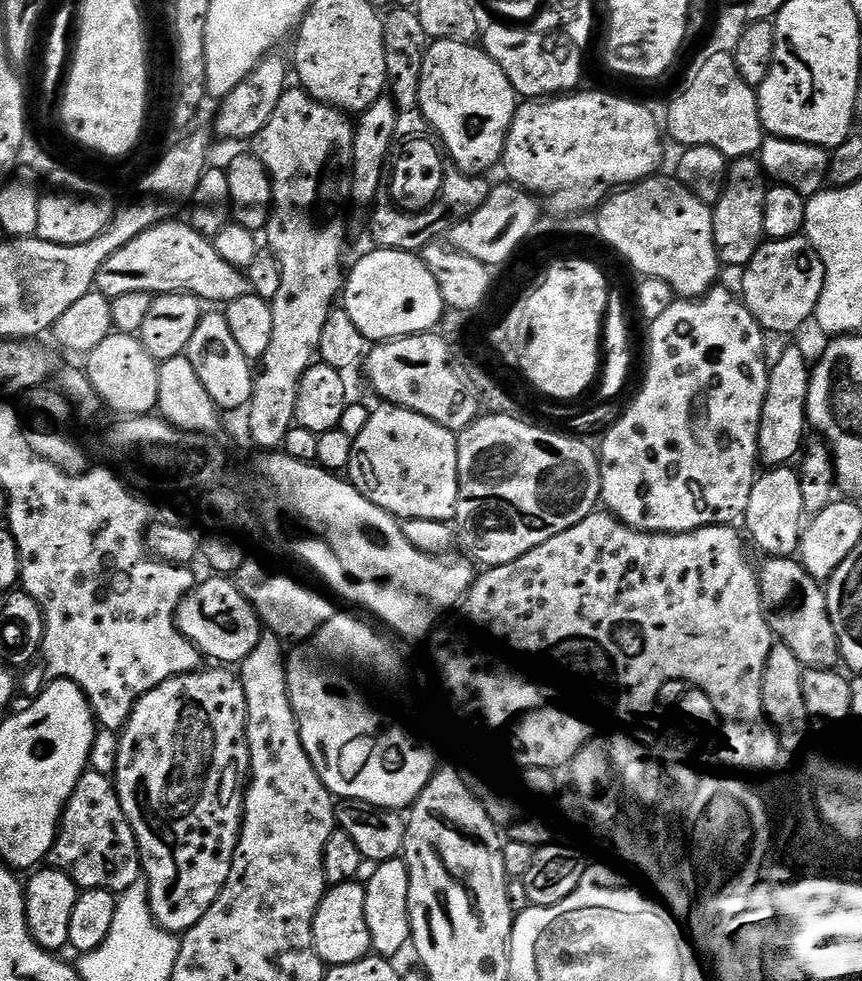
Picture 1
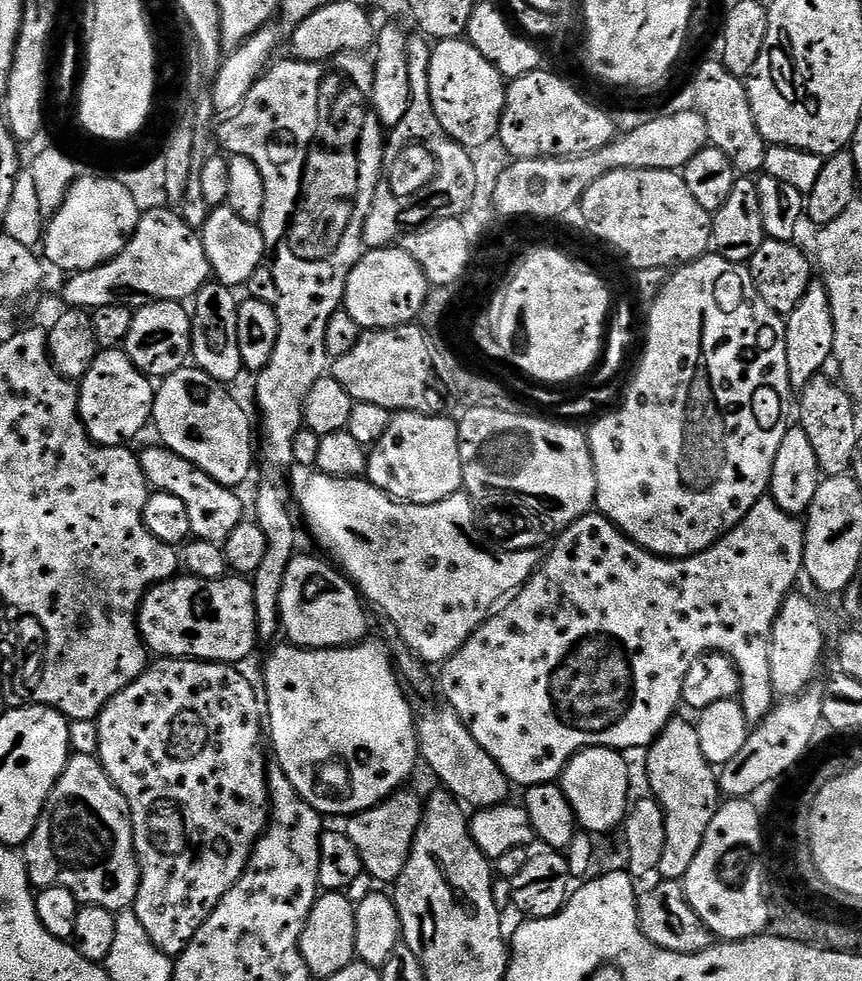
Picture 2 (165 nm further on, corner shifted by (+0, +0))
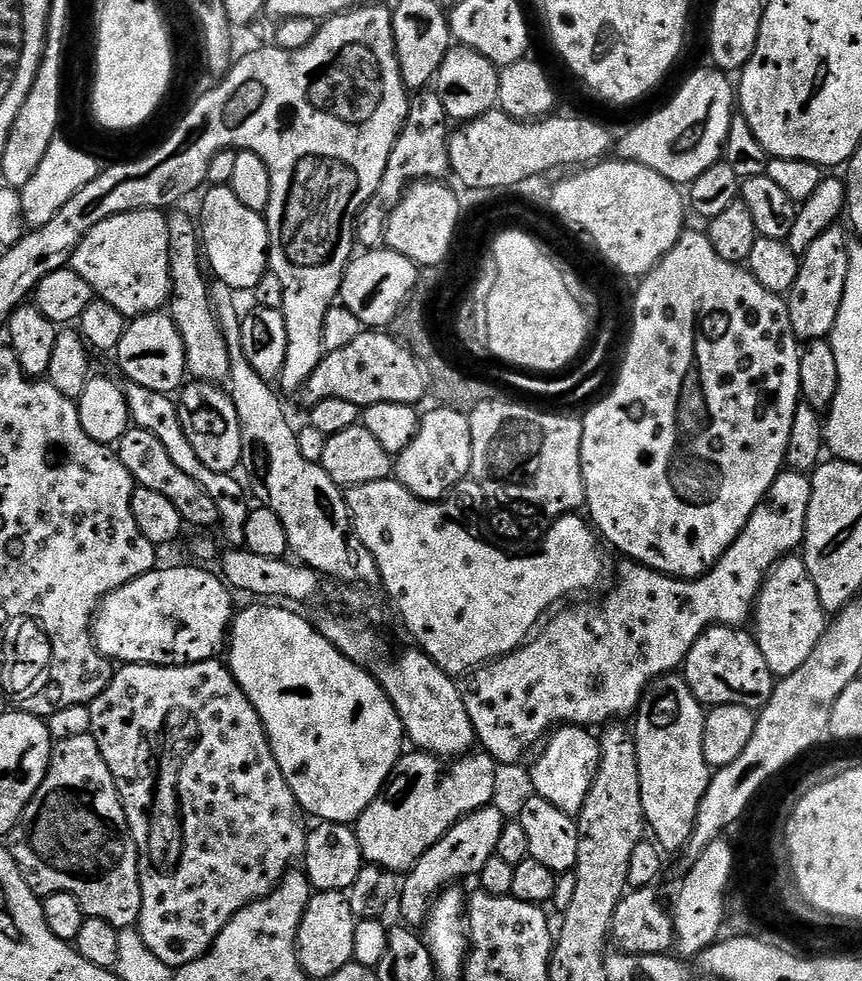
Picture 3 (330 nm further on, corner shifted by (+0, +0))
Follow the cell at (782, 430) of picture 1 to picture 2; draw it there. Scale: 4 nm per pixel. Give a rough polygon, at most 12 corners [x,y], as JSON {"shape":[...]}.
{"shape":[[823,279],[787,313],[786,370],[805,388],[833,359]]}

